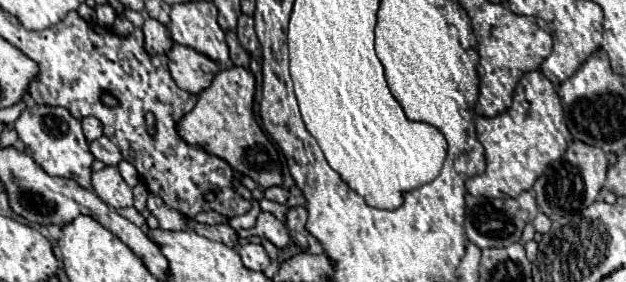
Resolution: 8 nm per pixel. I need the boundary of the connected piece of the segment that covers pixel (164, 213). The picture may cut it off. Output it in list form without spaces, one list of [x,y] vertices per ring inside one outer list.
[[[148,193],[148,209],[150,213],[158,219],[160,227],[166,229],[166,231],[180,231],[180,229],[186,229],[186,223],[184,223],[184,217],[170,209],[158,195],[154,193]]]

